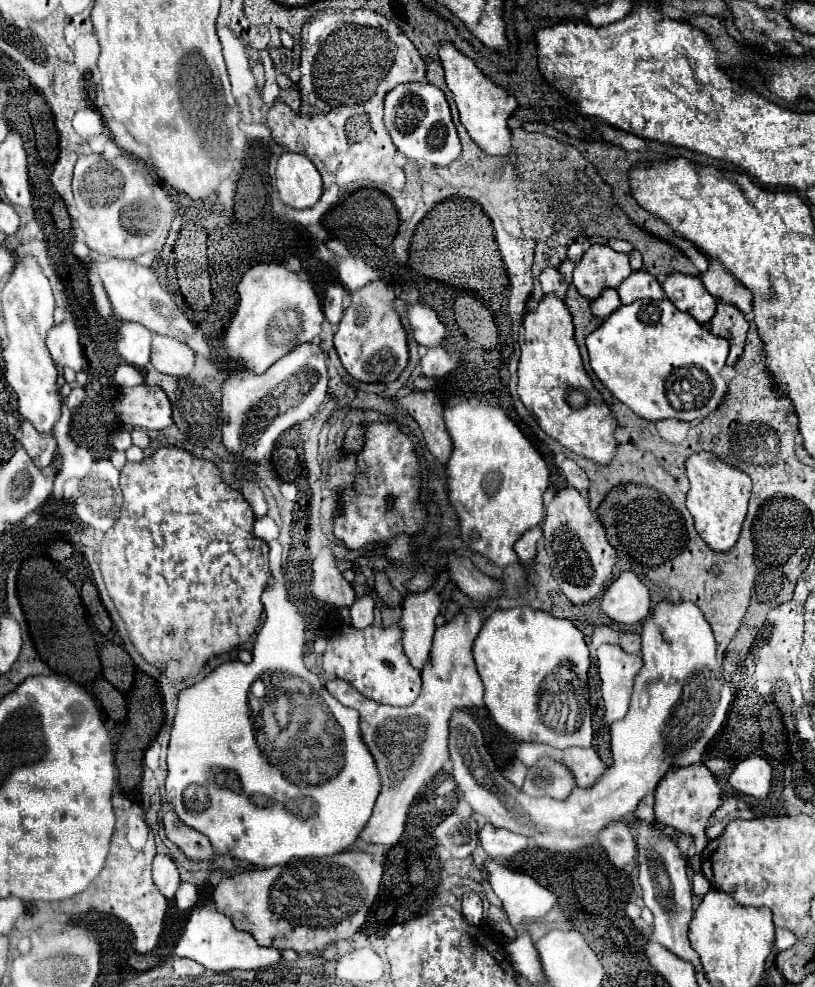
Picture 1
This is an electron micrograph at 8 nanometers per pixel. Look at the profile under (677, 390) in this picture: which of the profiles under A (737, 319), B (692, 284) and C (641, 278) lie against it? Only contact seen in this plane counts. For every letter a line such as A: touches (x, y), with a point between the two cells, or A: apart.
A: touches (722, 337)
B: touches (685, 312)
C: touches (643, 299)

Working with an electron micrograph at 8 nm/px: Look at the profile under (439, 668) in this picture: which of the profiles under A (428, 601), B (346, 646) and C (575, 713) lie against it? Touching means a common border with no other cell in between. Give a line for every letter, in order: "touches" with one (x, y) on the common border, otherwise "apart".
A: touches (429, 649)
B: touches (376, 700)
C: touches (476, 666)

